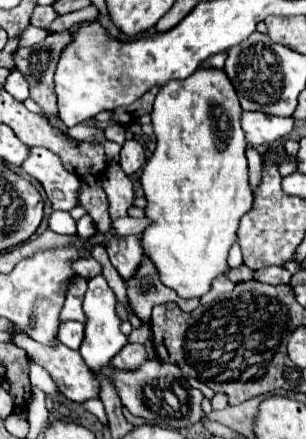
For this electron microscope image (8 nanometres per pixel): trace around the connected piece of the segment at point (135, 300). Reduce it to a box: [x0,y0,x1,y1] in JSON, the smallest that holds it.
[127,257,199,323]

